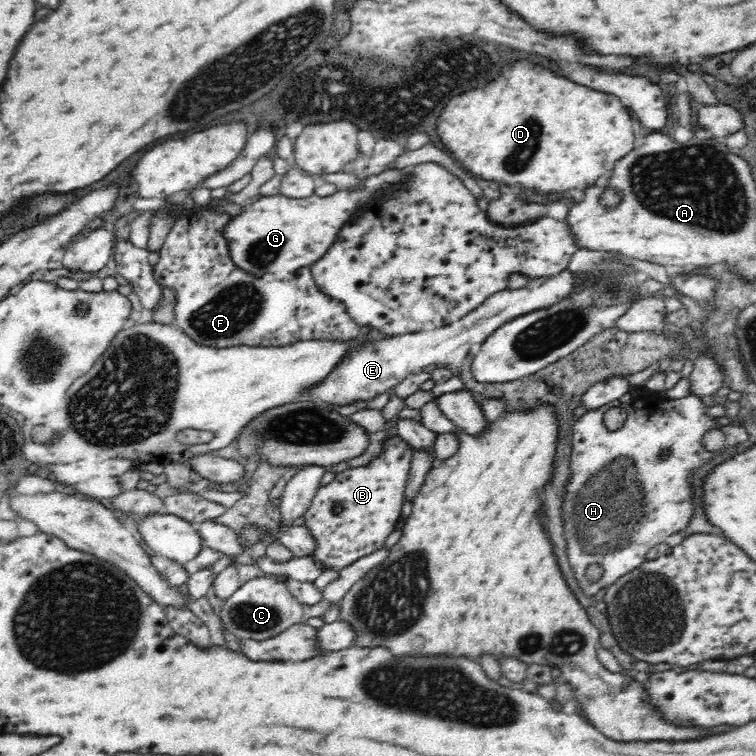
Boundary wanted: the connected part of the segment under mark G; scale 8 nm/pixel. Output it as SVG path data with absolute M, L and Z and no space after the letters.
M410 168L401 171L389 170L381 175L359 179L356 188L340 188L332 196L290 198L283 194L258 195L241 206L238 214L229 214L225 227L230 259L242 271L253 277L274 278L310 267L329 251L342 228L350 221L355 211L364 205L373 194L393 186L407 176Z

